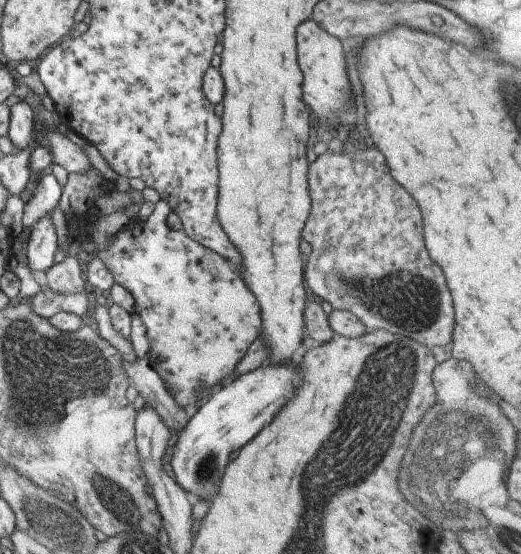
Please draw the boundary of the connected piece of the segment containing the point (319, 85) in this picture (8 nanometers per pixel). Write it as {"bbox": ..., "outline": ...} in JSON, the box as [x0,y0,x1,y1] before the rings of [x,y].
{"bbox":[296,20,358,124],"outline":[[[312,20],[300,24],[296,38],[298,38],[298,64],[304,72],[304,86],[302,86],[304,102],[310,106],[310,110],[322,124],[356,124],[358,116],[346,72],[348,68],[346,52],[342,52],[340,42],[334,36],[328,36],[328,32],[318,28]]]}

